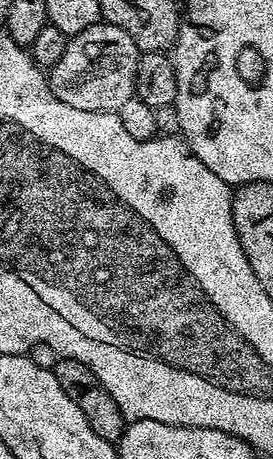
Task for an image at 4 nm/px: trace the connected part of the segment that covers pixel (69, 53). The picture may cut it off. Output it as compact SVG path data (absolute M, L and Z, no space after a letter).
M105 22L88 26L88 30L67 39L60 62L49 68L48 79L52 94L56 94L60 102L76 106L76 110L116 114L124 102L135 99L139 55L136 42L132 42L132 38L128 38L127 32L120 30L120 26Z

